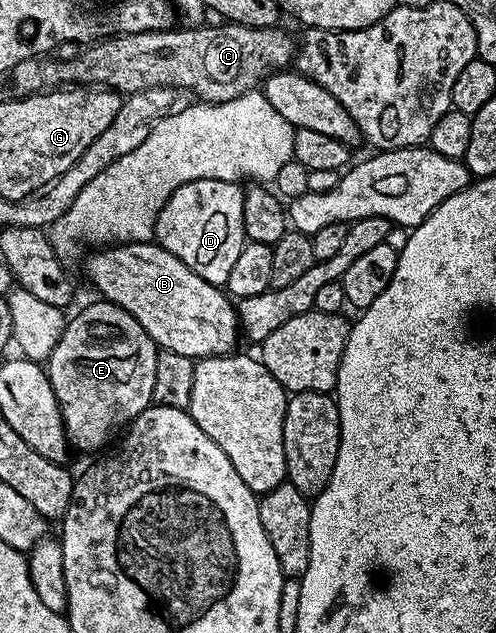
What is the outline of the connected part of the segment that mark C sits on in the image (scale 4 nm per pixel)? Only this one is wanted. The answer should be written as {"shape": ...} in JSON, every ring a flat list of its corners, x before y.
{"shape":[[229,22,223,28,175,26,164,32,114,34,111,40,99,39,83,56,58,60,50,69,38,64,22,80,22,92,37,94,69,82,74,86,101,86,119,94,152,90,152,86,186,88,199,101,208,104,232,102,240,94,255,91,265,77,289,69,298,55,298,40,282,26,249,28]]}

